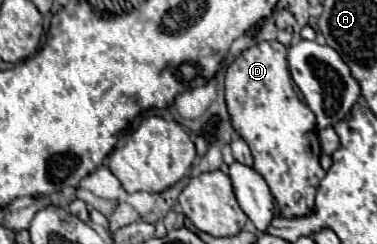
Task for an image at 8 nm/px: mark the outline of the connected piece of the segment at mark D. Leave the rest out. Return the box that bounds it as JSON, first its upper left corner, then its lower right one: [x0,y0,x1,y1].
[226,41,326,217]

